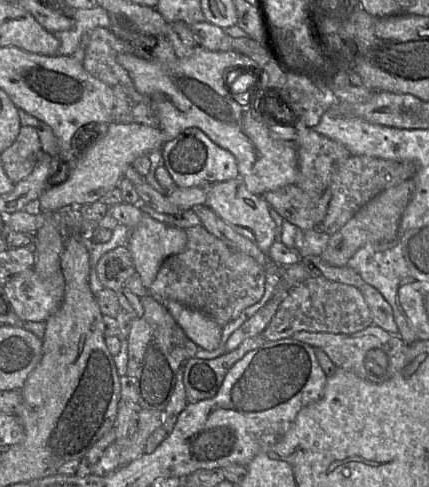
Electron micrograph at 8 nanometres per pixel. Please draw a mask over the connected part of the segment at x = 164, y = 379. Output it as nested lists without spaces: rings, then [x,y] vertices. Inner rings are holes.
[[[146,295],[140,298],[143,309],[144,309],[144,314],[138,318],[134,319],[130,333],[128,337],[125,340],[121,341],[126,341],[127,342],[127,375],[132,379],[135,388],[137,390],[137,395],[138,395],[138,403],[139,403],[139,408],[140,409],[147,409],[147,410],[158,410],[158,411],[165,411],[167,405],[169,404],[172,394],[174,392],[175,384],[176,384],[176,374],[177,370],[183,360],[189,360],[193,357],[195,357],[199,347],[191,341],[185,332],[182,330],[182,328],[179,326],[179,324],[175,321],[175,319],[170,315],[170,313],[167,311],[167,309],[162,305],[162,303],[158,300],[156,300],[154,297],[151,295]]]

